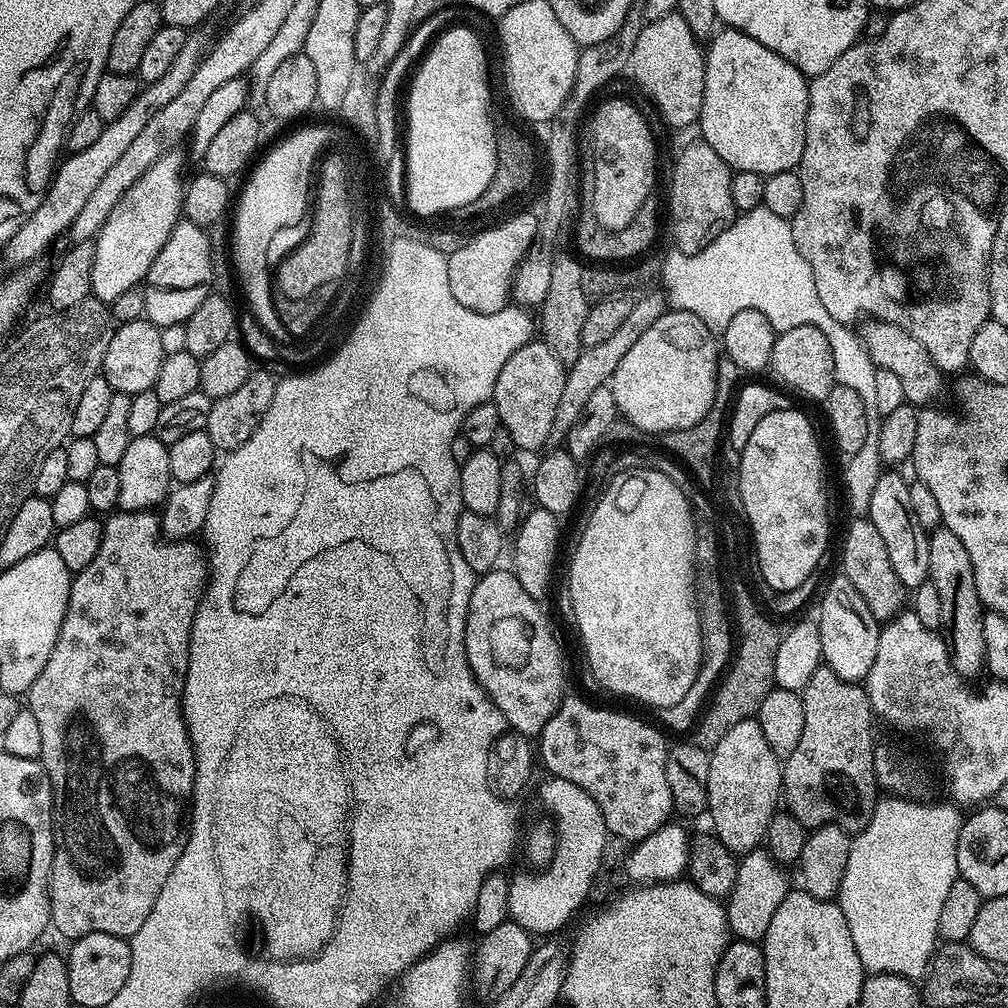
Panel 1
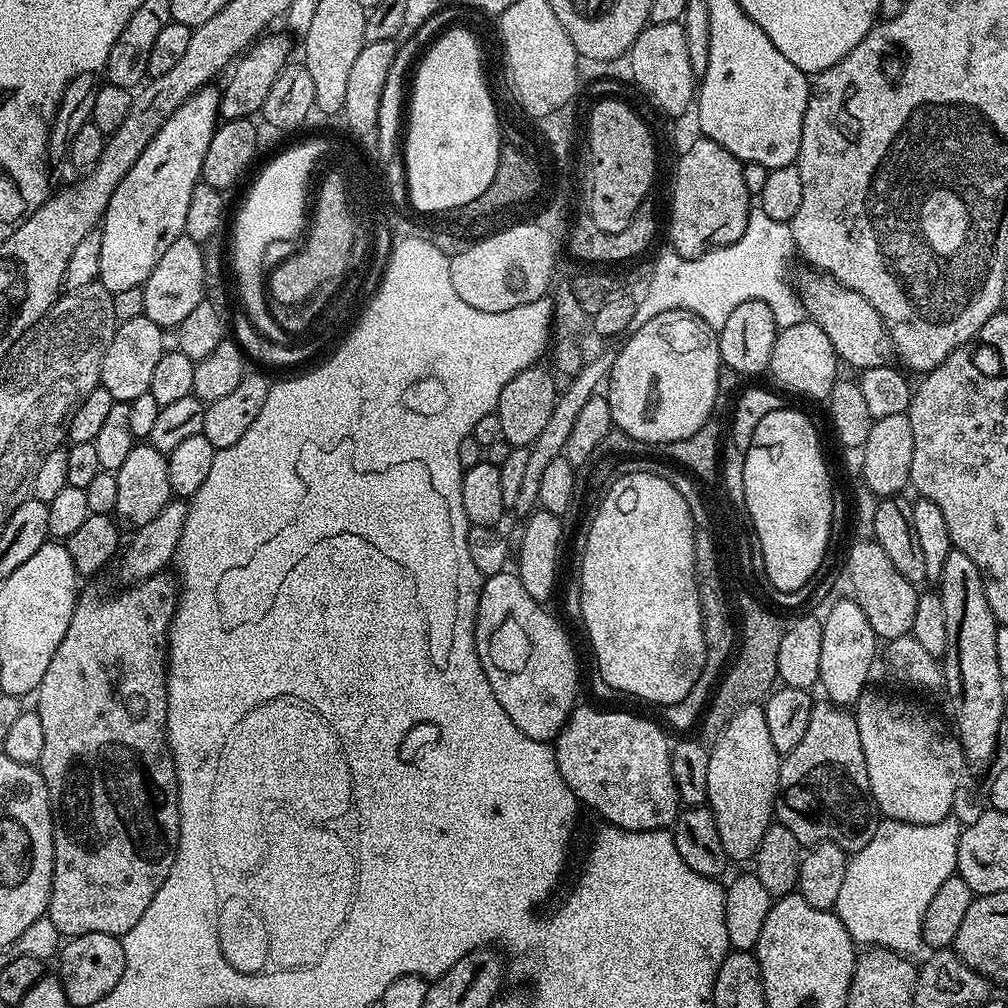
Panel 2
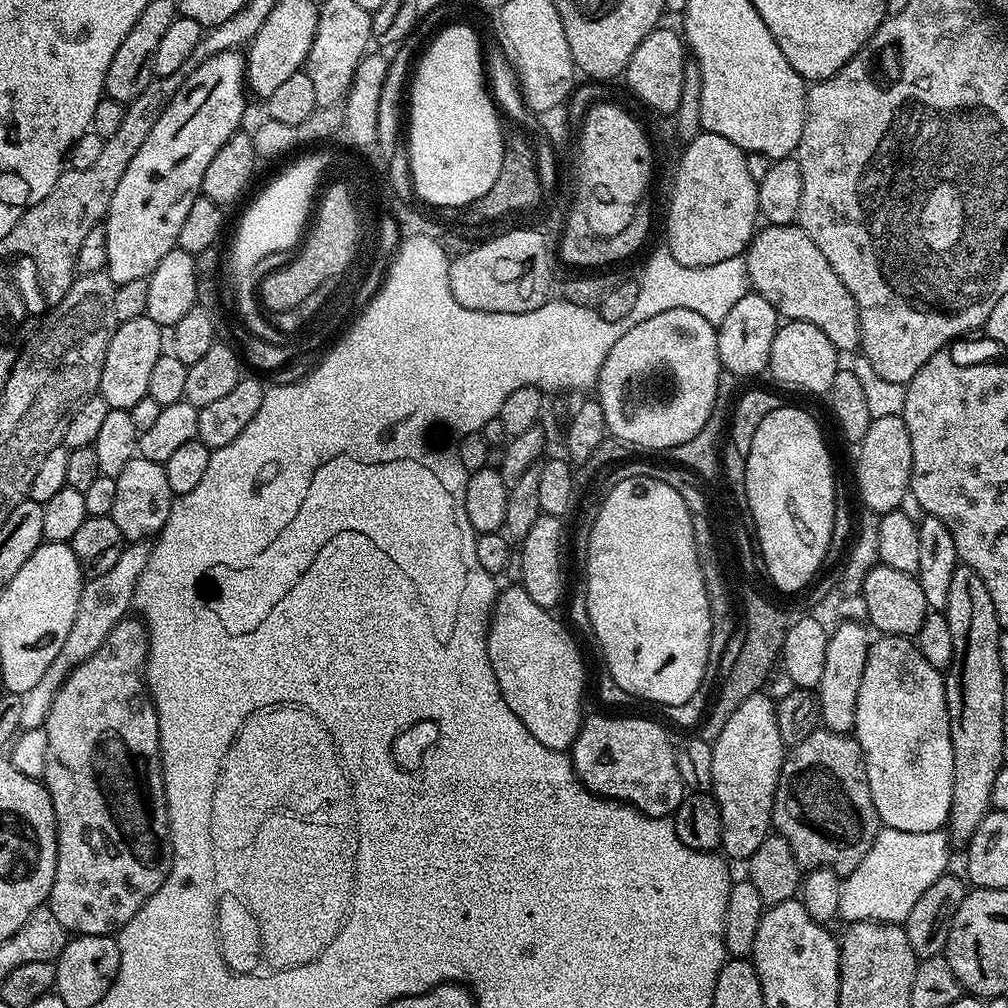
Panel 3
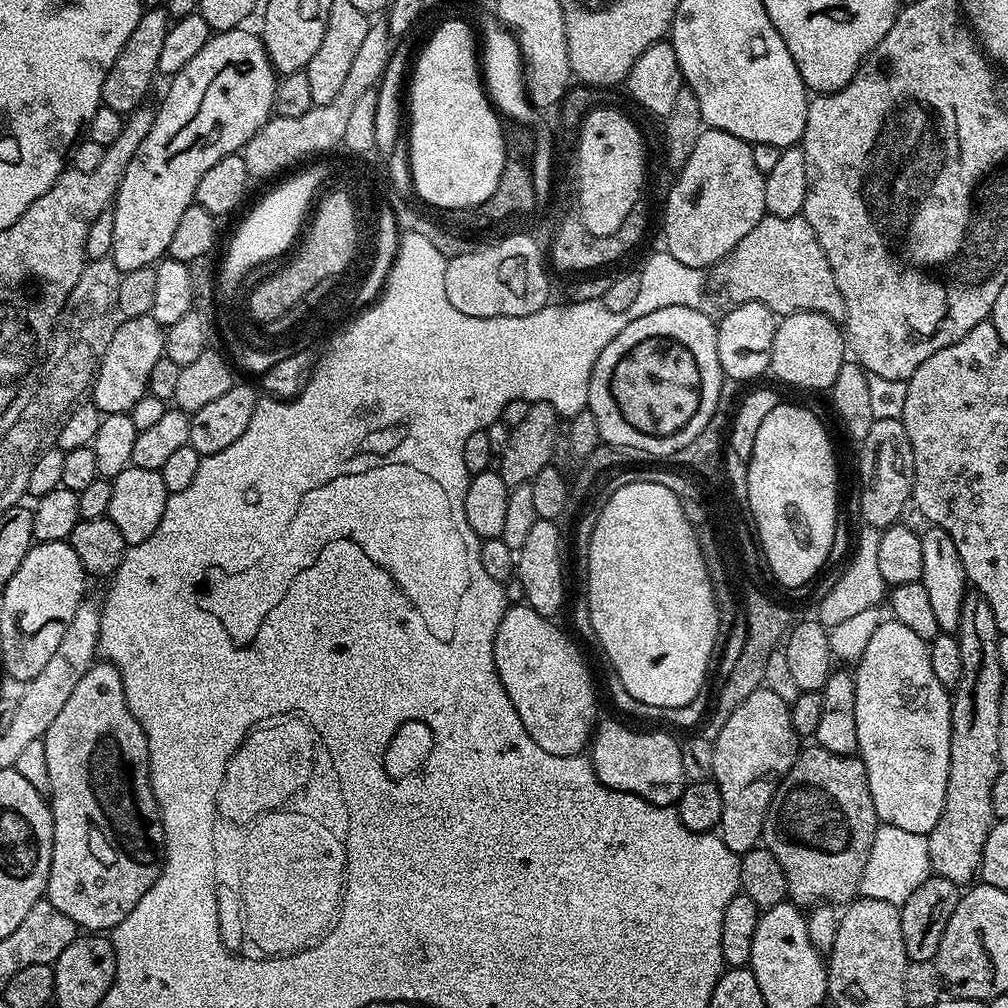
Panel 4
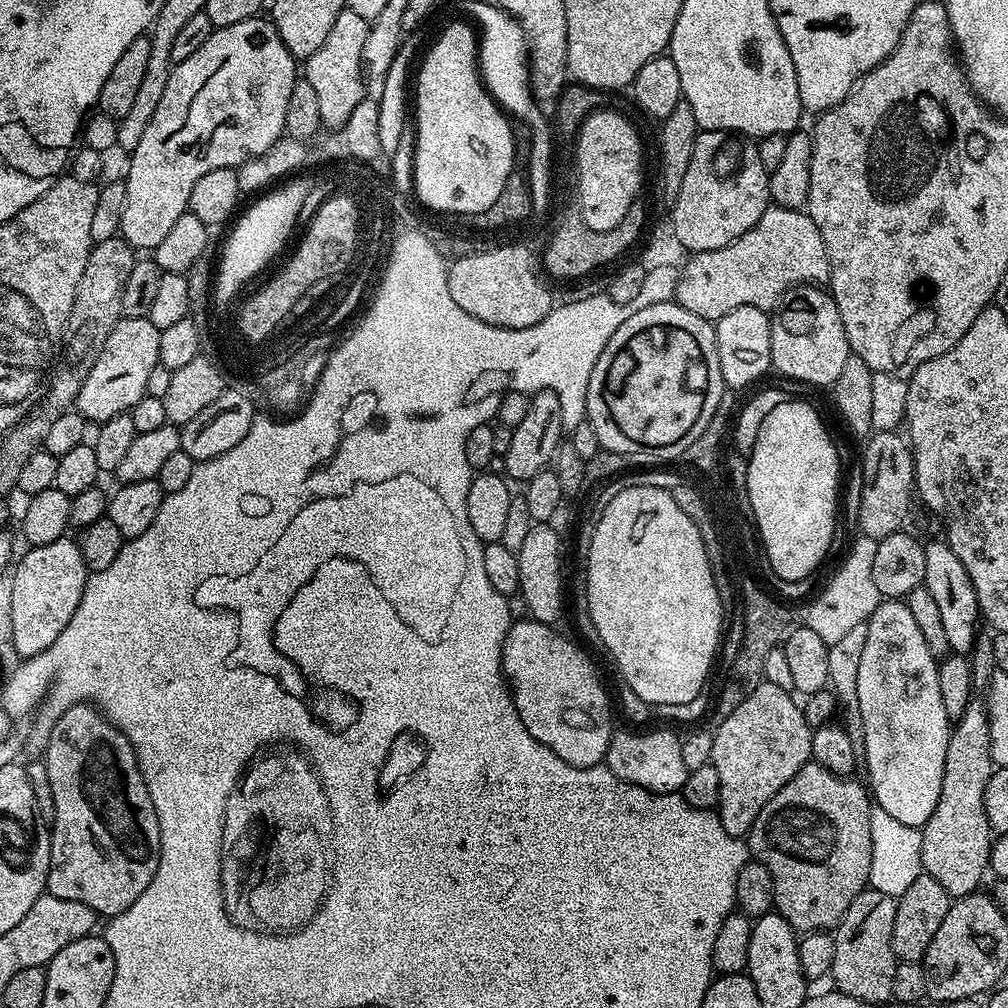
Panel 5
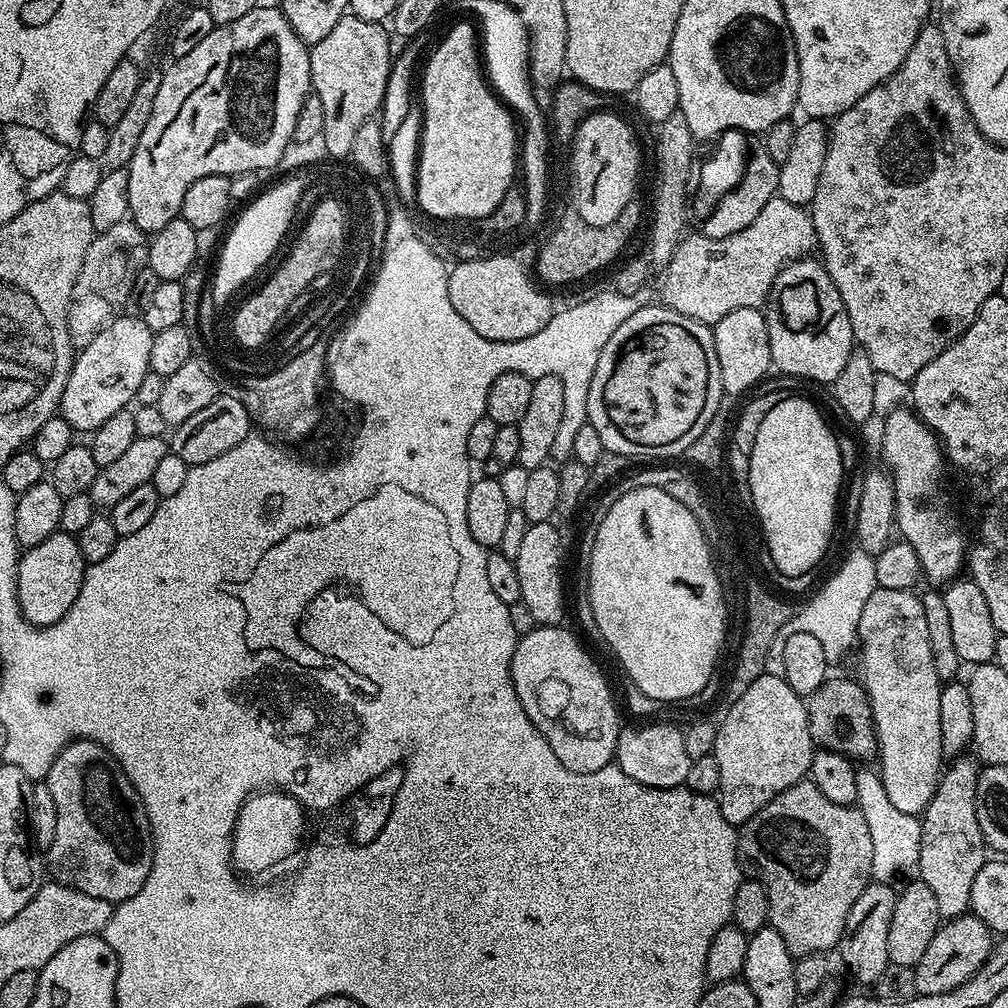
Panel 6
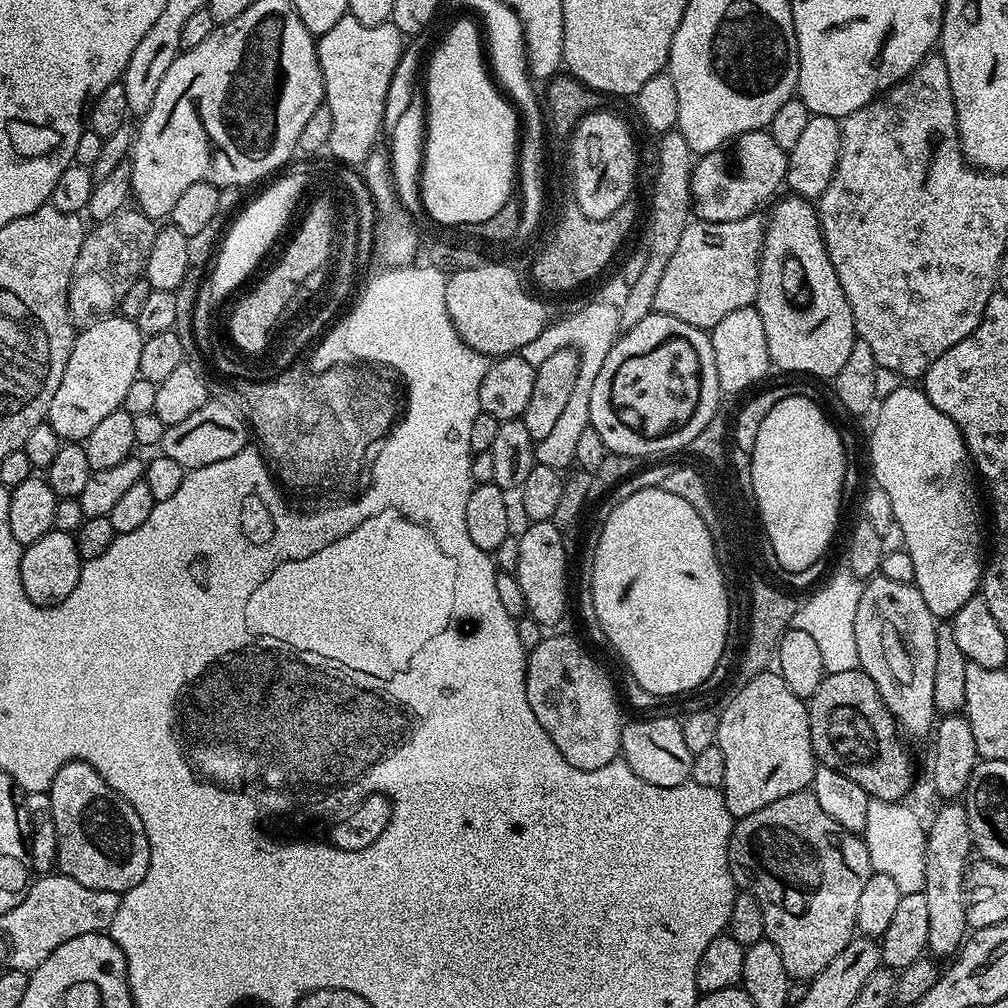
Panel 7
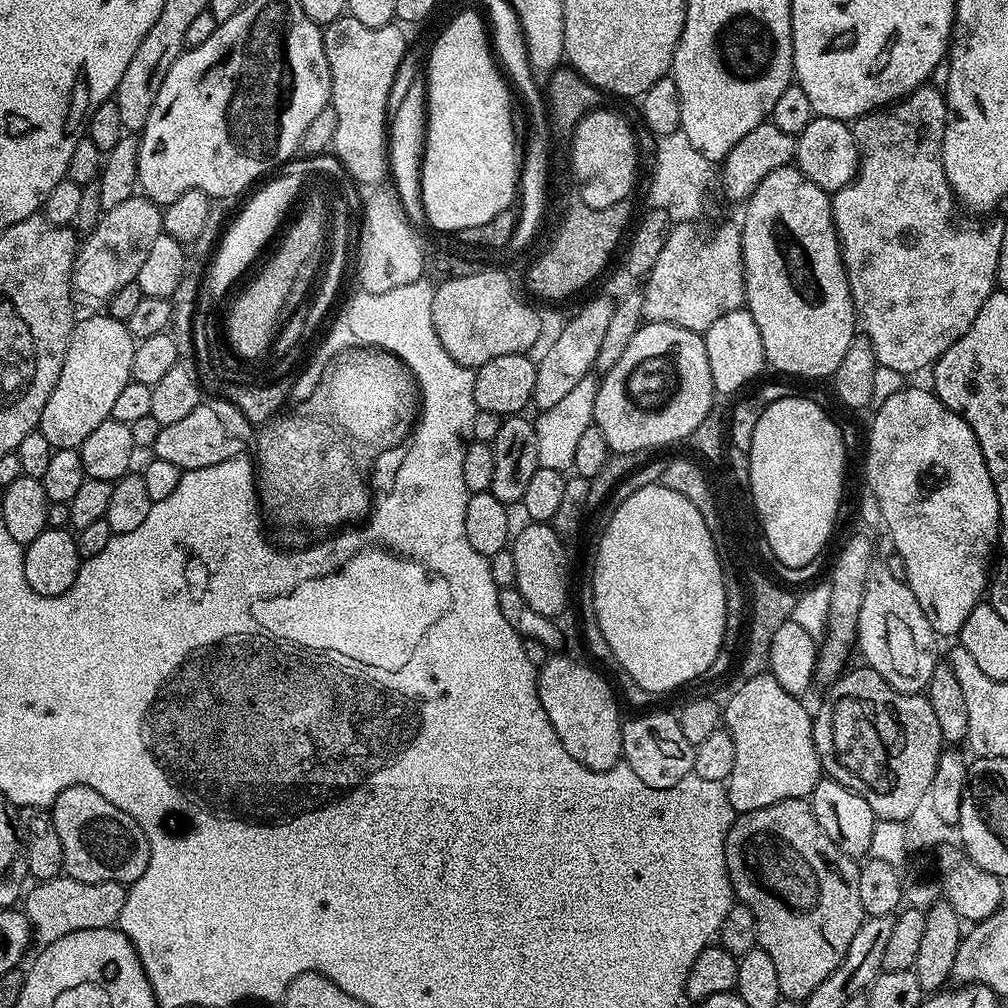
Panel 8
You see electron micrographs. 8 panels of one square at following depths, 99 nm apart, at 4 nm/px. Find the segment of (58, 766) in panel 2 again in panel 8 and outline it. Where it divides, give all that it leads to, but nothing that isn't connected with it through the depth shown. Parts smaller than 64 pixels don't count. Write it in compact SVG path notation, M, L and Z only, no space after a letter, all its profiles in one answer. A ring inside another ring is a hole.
M81 784L70 786L58 794L50 811L54 830L62 841L63 875L87 884L118 882L130 886L148 869L150 846L146 834L134 818L106 802L102 794Z

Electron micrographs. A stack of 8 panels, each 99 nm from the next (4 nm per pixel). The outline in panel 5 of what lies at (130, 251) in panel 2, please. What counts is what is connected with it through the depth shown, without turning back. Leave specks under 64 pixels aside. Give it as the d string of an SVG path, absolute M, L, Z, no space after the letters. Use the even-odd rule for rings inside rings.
M253 18L215 29L186 62L175 65L141 142L130 153L129 180L123 181L126 206L119 230L122 239L134 250L156 249L174 222L188 211L190 190L194 190L194 182L202 174L219 168L237 169L274 146L285 135L286 102L290 102L290 90L294 90L296 79L298 61L286 50L275 24L268 18Z

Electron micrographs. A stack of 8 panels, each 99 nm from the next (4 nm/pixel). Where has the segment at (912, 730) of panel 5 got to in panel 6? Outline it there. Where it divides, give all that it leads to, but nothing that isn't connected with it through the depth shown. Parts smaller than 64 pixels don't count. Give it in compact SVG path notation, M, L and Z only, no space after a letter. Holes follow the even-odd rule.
M878 586L870 598L866 598L866 606L862 606L856 635L860 660L864 663L862 683L876 727L880 781L886 786L890 802L894 802L902 814L919 817L932 800L946 760L942 750L942 722L938 718L942 681L934 670L934 654L930 654L930 634L926 630L926 613L922 611L920 596L912 590L886 590Z

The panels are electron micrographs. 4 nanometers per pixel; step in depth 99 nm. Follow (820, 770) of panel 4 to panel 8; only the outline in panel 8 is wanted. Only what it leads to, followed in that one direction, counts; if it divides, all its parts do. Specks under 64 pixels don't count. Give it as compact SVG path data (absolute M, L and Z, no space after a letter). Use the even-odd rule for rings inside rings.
M786 798L782 802L774 802L774 806L762 806L762 810L739 813L733 819L730 830L726 834L724 849L726 850L728 881L732 883L732 895L739 903L750 906L750 910L754 910L754 922L758 922L756 943L762 950L766 950L766 954L770 954L770 959L774 961L774 967L778 970L778 986L781 997L786 1000L803 1002L807 996L814 994L814 990L818 990L818 986L822 986L822 982L826 982L826 978L830 978L830 974L834 974L834 970L840 965L842 958L846 958L846 950L850 946L854 934L858 934L858 926L866 918L862 898L858 898L860 864L853 857L847 856L832 841L830 834L826 834L826 830L822 830L822 826L818 826L818 818L814 818L811 803L807 799L799 800L798 798Z

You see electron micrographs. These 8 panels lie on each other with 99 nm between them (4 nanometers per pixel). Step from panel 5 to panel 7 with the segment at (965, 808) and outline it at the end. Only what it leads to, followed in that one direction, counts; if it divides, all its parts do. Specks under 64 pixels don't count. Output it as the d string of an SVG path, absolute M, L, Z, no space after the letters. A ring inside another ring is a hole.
M944 802L939 805L932 824L927 825L926 835L926 894L927 910L930 917L930 938L928 952L933 957L952 958L959 953L970 929L966 922L964 905L964 872L974 852L970 822L963 803Z

